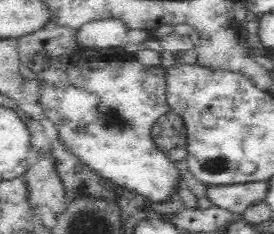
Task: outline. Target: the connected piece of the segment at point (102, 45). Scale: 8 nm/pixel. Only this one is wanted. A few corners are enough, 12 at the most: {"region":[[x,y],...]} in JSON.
{"region":[[121,20],[90,21],[77,30],[80,48],[122,46]]}

